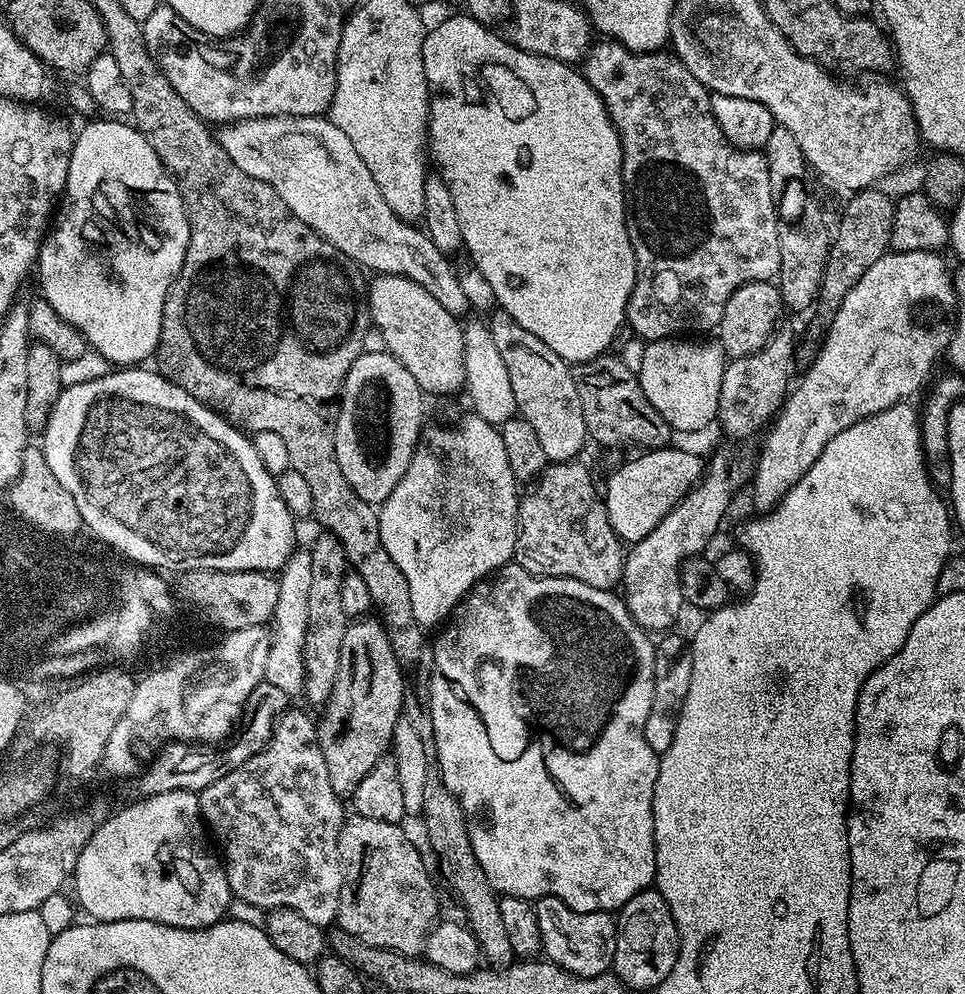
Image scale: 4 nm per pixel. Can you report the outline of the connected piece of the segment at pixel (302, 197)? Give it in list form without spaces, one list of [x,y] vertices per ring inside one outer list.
[[[256,116],[252,120],[234,120],[219,129],[218,139],[222,148],[230,154],[230,158],[234,158],[234,164],[240,170],[246,170],[246,174],[274,186],[274,190],[282,198],[282,202],[286,202],[286,206],[290,206],[290,210],[297,218],[306,222],[306,226],[313,228],[322,238],[326,238],[334,246],[338,246],[338,250],[342,250],[342,254],[346,254],[351,260],[355,260],[361,269],[373,268],[373,273],[376,274],[405,276],[410,278],[410,282],[418,282],[418,286],[422,286],[422,290],[426,290],[426,294],[433,296],[440,305],[446,306],[446,310],[450,310],[450,314],[454,317],[463,317],[463,312],[469,311],[470,307],[465,292],[459,285],[457,269],[452,269],[452,264],[448,261],[451,259],[445,252],[438,250],[438,246],[434,246],[434,242],[430,242],[427,232],[413,226],[409,221],[400,220],[394,214],[394,210],[390,210],[390,206],[386,206],[386,198],[382,198],[382,190],[378,190],[378,182],[374,182],[370,170],[366,170],[366,162],[362,162],[362,158],[358,158],[358,150],[354,150],[350,138],[346,138],[346,134],[342,134],[342,130],[338,130],[338,126],[334,126],[331,118],[324,116]]]

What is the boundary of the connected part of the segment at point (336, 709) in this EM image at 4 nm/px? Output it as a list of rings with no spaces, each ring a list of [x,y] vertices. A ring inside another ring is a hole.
[[[360,618],[355,622],[349,623],[347,630],[344,631],[344,637],[342,638],[342,650],[338,654],[338,670],[336,677],[334,678],[332,689],[328,694],[327,700],[322,705],[322,711],[320,720],[318,716],[318,723],[315,725],[316,732],[316,744],[322,752],[322,758],[326,762],[326,774],[330,780],[330,786],[332,792],[337,798],[351,797],[355,792],[358,782],[362,782],[362,778],[366,778],[366,774],[370,774],[370,770],[379,762],[380,757],[385,755],[389,751],[390,743],[392,740],[392,730],[396,725],[397,720],[401,719],[402,709],[404,706],[404,676],[400,673],[400,667],[398,666],[398,658],[394,658],[394,650],[390,646],[388,641],[388,634],[384,630],[384,625],[379,619],[373,618]]]

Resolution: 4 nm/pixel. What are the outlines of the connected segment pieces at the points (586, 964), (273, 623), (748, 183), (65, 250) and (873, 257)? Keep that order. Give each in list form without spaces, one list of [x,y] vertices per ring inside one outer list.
[[[557,896],[535,901],[542,952],[553,964],[575,976],[594,978],[609,971],[616,945],[616,921],[610,912],[579,912]]]
[[[296,550],[278,573],[278,606],[274,606],[270,621],[266,670],[262,677],[263,683],[278,686],[278,690],[289,694],[304,691],[306,598],[310,598],[310,554],[307,550]]]
[[[607,38],[601,39],[599,42],[593,43],[588,49],[588,53],[584,55],[582,61],[582,75],[585,84],[592,87],[592,91],[600,96],[600,103],[602,107],[608,112],[610,123],[616,128],[616,138],[622,146],[622,178],[624,179],[624,203],[626,205],[626,234],[630,238],[630,246],[632,247],[632,258],[634,261],[634,279],[632,282],[632,293],[630,298],[626,301],[626,324],[627,327],[632,327],[638,335],[644,339],[644,342],[651,342],[654,340],[666,340],[669,338],[680,338],[685,334],[708,334],[708,331],[719,329],[722,322],[722,310],[726,306],[726,302],[730,298],[730,294],[734,294],[734,290],[738,290],[738,286],[742,286],[746,282],[754,282],[755,280],[772,280],[780,275],[780,255],[778,254],[778,226],[776,225],[778,219],[778,209],[776,210],[776,200],[778,200],[777,193],[772,191],[770,186],[770,170],[768,163],[764,157],[763,151],[760,150],[745,150],[742,148],[734,148],[729,144],[728,140],[722,134],[722,130],[718,126],[718,122],[712,113],[712,96],[707,88],[701,86],[698,78],[694,78],[694,74],[690,74],[690,70],[686,70],[686,66],[675,54],[668,50],[657,50],[654,52],[638,53],[631,52],[626,46],[617,44],[615,40]]]
[[[120,118],[100,119],[104,120],[93,119],[88,122],[93,122],[93,124],[86,125],[75,137],[72,145],[72,157],[70,158],[70,170],[66,178],[62,199],[58,204],[58,211],[54,216],[54,227],[45,235],[44,243],[40,246],[38,276],[40,272],[40,288],[44,291],[41,292],[43,299],[48,300],[50,306],[54,306],[54,310],[58,310],[58,314],[62,318],[66,318],[66,322],[70,322],[70,326],[77,328],[88,339],[88,346],[91,351],[104,356],[109,365],[136,366],[144,362],[147,356],[149,359],[155,353],[160,341],[164,303],[168,297],[168,291],[172,288],[172,283],[180,274],[180,267],[184,261],[186,246],[190,238],[188,215],[184,209],[180,191],[176,189],[176,183],[168,175],[168,171],[164,169],[164,163],[158,158],[158,154],[154,154],[150,142],[146,142],[146,138],[139,128]]]
[[[879,187],[862,188],[859,192],[851,193],[847,198],[848,205],[844,208],[844,217],[840,225],[835,225],[834,235],[828,245],[828,261],[824,267],[824,277],[820,283],[820,295],[818,297],[818,309],[820,308],[821,325],[831,324],[834,314],[840,306],[846,294],[889,251],[892,236],[892,219],[896,205],[893,197],[879,192]]]

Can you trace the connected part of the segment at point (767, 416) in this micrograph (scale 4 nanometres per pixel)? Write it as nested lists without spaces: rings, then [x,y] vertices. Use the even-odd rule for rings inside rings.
[[[777,327],[776,331],[772,333],[772,337],[754,354],[743,356],[737,360],[729,359],[724,365],[722,390],[718,394],[718,410],[716,415],[718,417],[718,424],[724,427],[725,434],[733,436],[736,440],[744,440],[747,436],[754,435],[760,427],[763,429],[779,413],[790,391],[788,375],[792,372],[792,364],[794,365],[794,340],[792,344],[792,332],[784,327]]]

